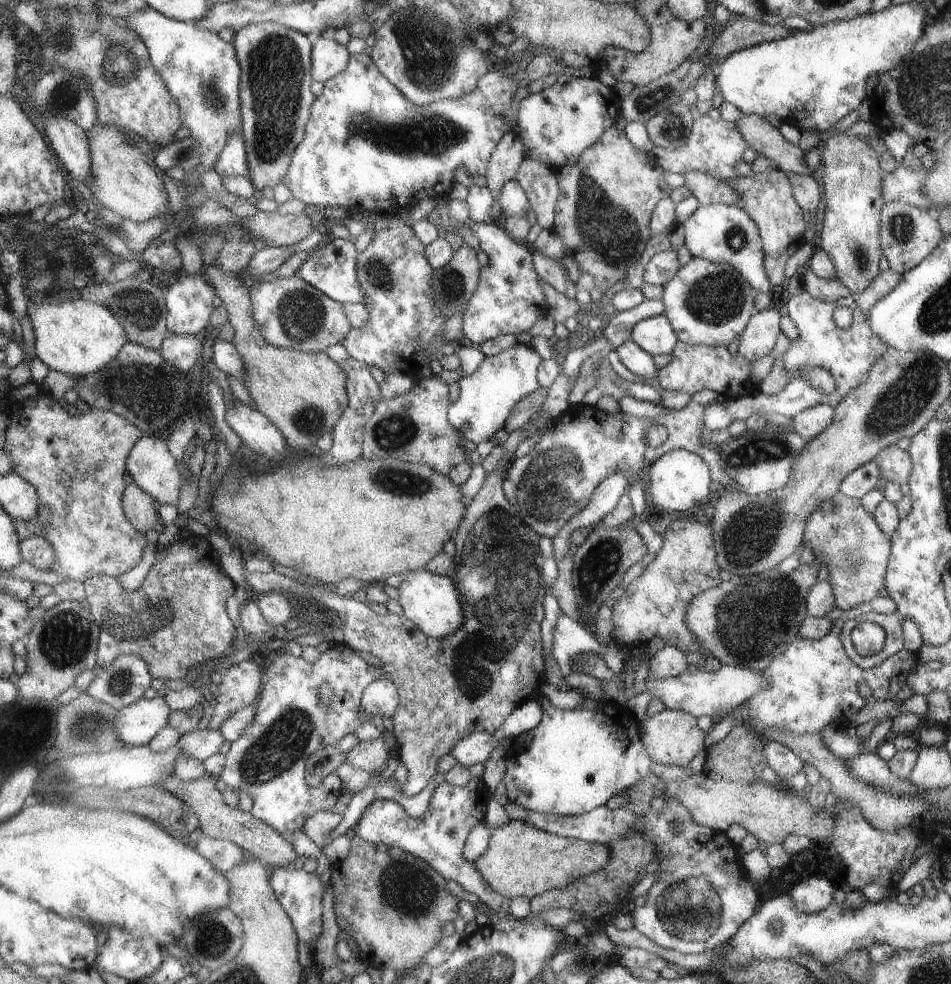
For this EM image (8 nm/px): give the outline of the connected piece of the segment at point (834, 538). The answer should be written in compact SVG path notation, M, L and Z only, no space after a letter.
M836 497L834 500L832 509L817 508L808 515L802 542L828 572L827 580L832 588L834 608L846 611L875 598L884 587L883 577L891 541L859 504L860 498Z

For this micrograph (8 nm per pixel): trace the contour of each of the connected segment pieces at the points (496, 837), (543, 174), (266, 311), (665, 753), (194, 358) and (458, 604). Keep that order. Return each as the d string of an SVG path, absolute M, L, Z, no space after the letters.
M510 820L491 830L487 848L474 860L485 888L499 893L508 902L511 897L533 898L549 889L568 885L576 878L602 869L609 858L604 843L580 841L539 831L525 821Z
M525 158L517 167L514 179L522 187L528 206L543 230L551 230L554 204L559 194L554 170L535 159Z
M293 275L272 281L250 284L253 316L267 342L286 349L321 352L342 342L353 328L346 307L322 290Z
M667 707L654 716L645 717L639 722L640 741L653 764L685 766L699 751L704 750L704 732L695 724L696 718L683 711Z
M170 334L161 345L163 358L183 372L193 370L193 366L200 360L203 342L201 336Z
M427 570L420 574L408 572L397 590L397 600L404 608L404 615L415 622L425 634L436 639L456 633L466 621L462 594L453 576L446 577Z

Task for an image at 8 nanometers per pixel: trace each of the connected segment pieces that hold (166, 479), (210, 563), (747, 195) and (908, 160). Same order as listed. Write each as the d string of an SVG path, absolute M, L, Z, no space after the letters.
M143 435L138 444L130 452L126 467L128 473L147 494L150 494L158 505L171 505L176 508L180 503L181 489L184 483L181 475L179 461L173 458L173 454L167 448L167 439L155 436Z
M193 534L175 541L166 556L154 563L137 590L129 593L121 586L119 577L108 574L84 581L85 604L102 628L98 644L98 666L107 668L116 658L131 653L145 660L154 678L185 679L190 670L226 657L237 636L237 624L227 614L227 600L235 594L237 584L225 574L221 558L208 544L207 537Z
M776 169L760 173L751 171L745 176L721 181L727 182L735 191L735 205L742 208L757 225L764 254L762 267L770 285L779 286L785 278L783 275L785 262L805 242L802 234L806 227L803 212L792 197L786 173Z
M909 147L895 170L883 177L884 202L901 201L929 212L928 198L922 193L922 184L927 171Z

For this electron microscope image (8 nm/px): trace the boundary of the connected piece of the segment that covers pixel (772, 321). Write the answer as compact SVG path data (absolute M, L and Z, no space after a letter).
M774 306L751 315L746 327L738 334L737 354L753 363L769 353L779 336L779 318Z

